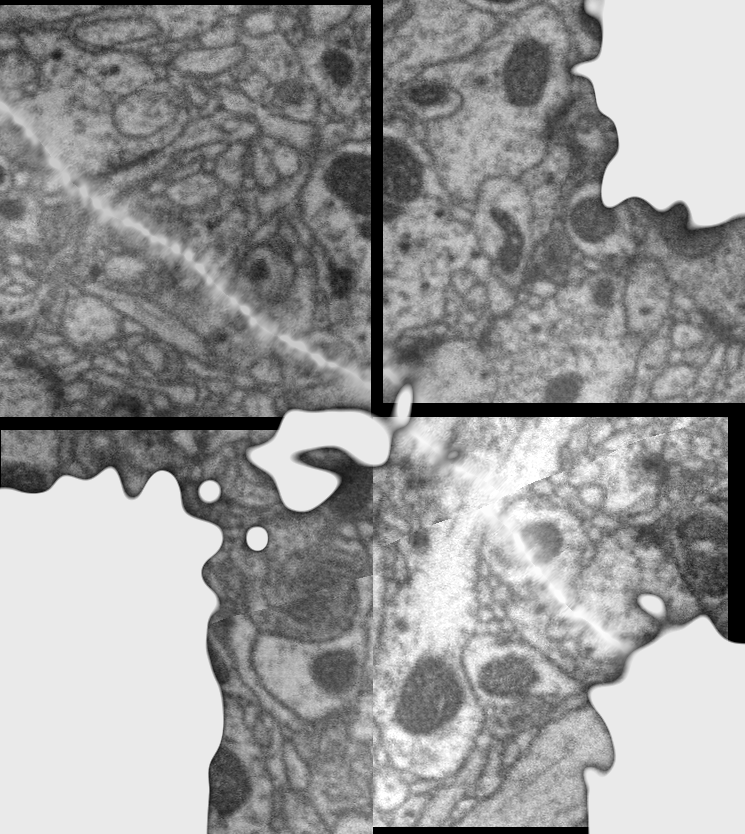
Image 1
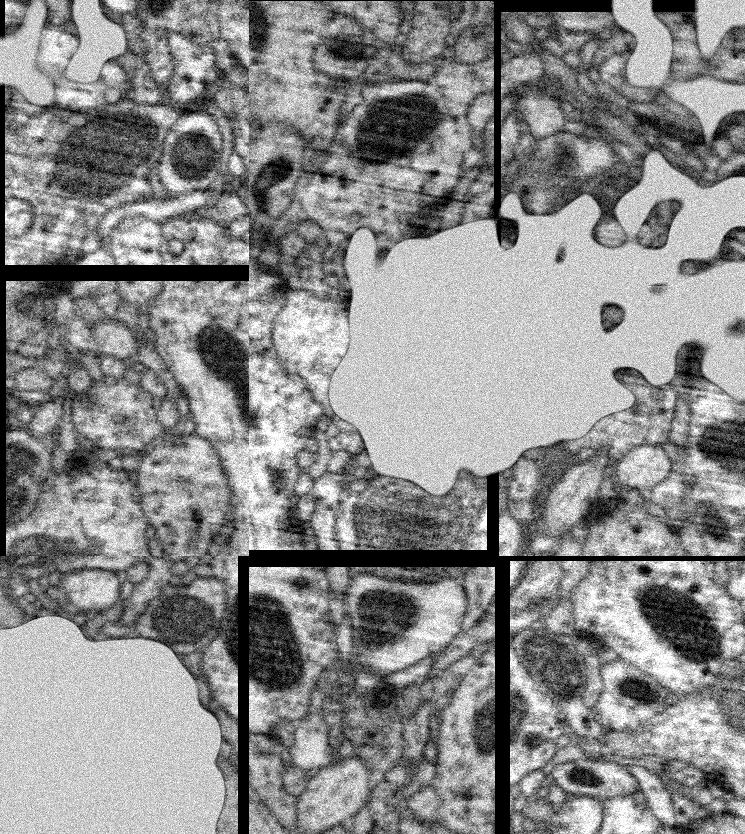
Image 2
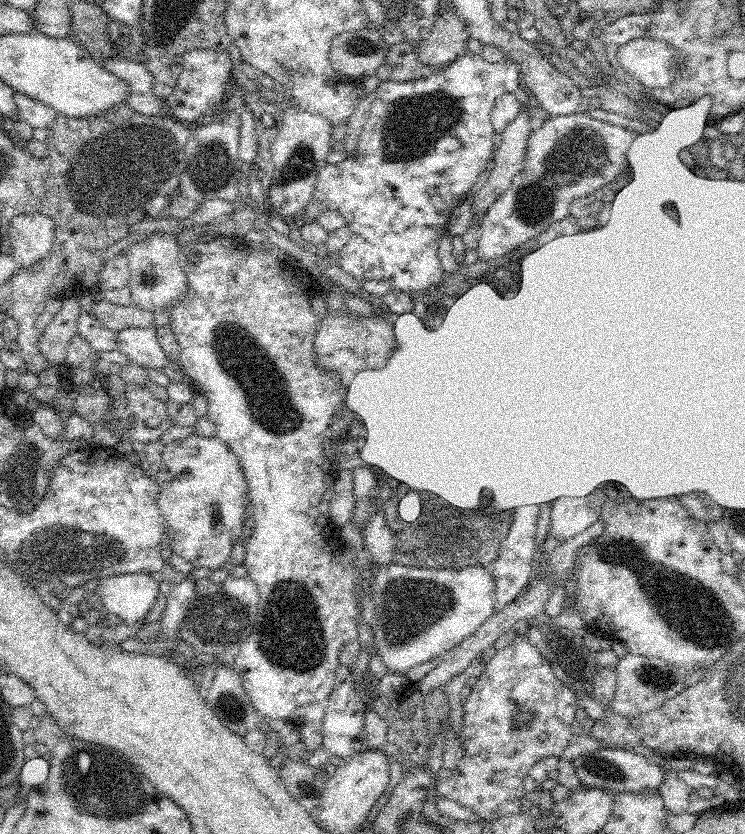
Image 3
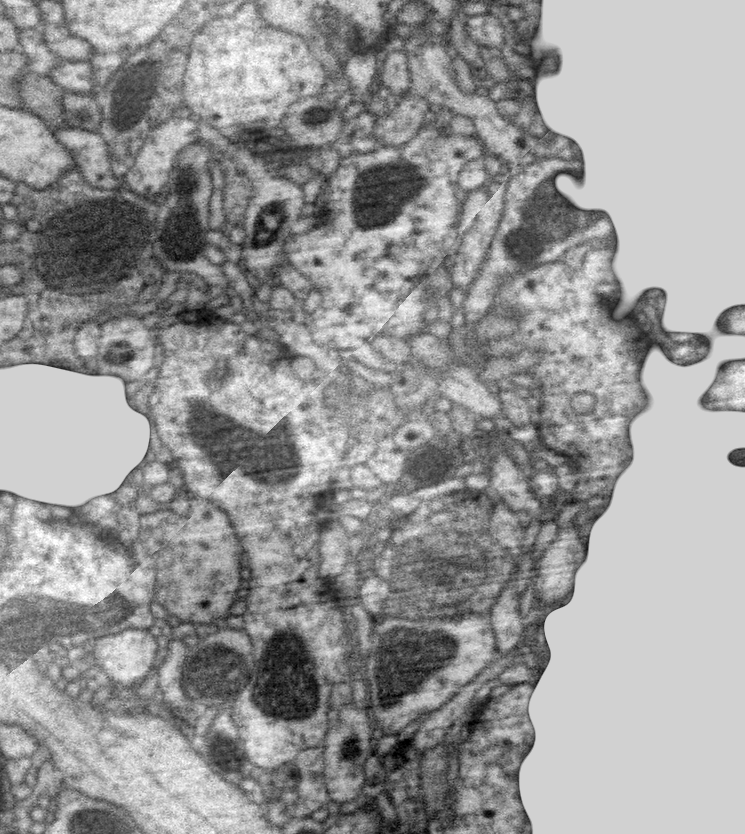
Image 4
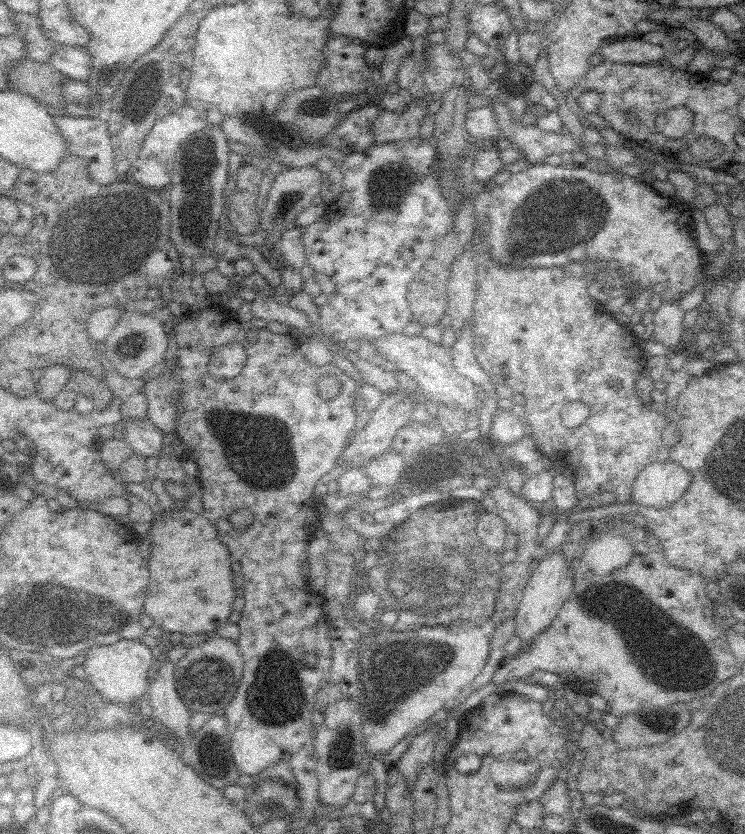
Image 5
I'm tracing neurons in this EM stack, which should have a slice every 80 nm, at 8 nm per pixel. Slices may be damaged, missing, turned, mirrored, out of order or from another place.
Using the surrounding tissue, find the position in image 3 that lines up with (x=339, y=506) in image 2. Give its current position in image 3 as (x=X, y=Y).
(x=372, y=511)

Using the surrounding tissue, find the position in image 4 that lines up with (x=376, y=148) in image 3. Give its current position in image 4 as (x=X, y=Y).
(x=342, y=216)

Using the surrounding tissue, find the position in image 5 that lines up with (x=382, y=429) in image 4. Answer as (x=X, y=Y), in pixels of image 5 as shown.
(x=373, y=438)

